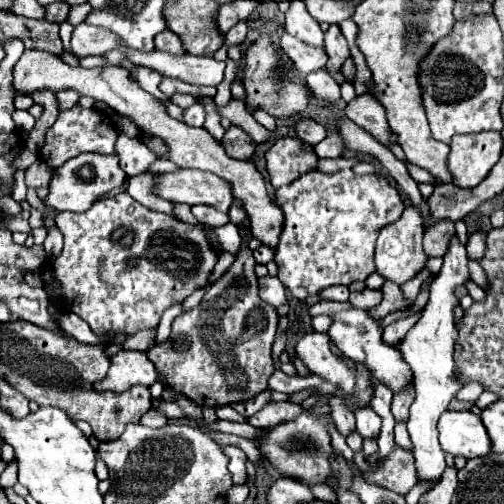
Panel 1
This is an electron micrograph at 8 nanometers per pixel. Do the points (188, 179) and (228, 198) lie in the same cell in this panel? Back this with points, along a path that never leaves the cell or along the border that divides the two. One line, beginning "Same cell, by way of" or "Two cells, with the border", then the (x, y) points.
Same cell, by way of (209, 191)

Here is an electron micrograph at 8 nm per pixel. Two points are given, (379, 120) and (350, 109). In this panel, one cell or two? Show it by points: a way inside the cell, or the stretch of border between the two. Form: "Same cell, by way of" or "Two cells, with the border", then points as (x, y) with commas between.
Same cell, by way of (367, 111)

